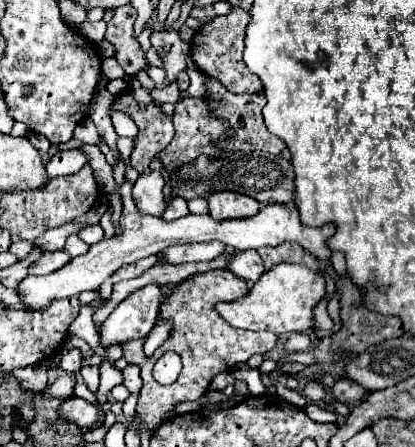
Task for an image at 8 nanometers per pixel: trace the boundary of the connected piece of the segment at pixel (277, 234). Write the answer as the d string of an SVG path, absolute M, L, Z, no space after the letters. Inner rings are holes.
M123 182L119 186L121 198L123 198L123 214L119 220L121 232L115 234L113 238L105 238L97 244L93 244L89 248L87 254L73 258L67 266L63 266L61 270L47 274L47 276L27 276L21 284L19 284L19 296L27 306L33 308L43 308L53 300L59 298L69 298L69 296L77 296L85 290L99 290L99 286L113 274L117 272L123 264L133 264L135 260L147 258L151 254L159 254L161 250L175 246L175 244L189 244L189 242L209 242L209 240L219 240L229 248L235 250L257 250L263 246L279 246L283 242L297 242L299 246L303 246L305 250L309 250L315 258L319 258L321 262L329 262L331 258L331 250L327 248L327 240L335 234L335 226L333 224L325 224L319 228L309 228L303 226L299 220L299 210L295 206L285 206L285 204L267 204L265 208L261 208L255 216L251 218L237 218L237 220L215 220L209 214L205 216L183 216L179 220L173 222L165 222L159 216L149 216L149 214L141 214L132 198L133 184L131 182Z

